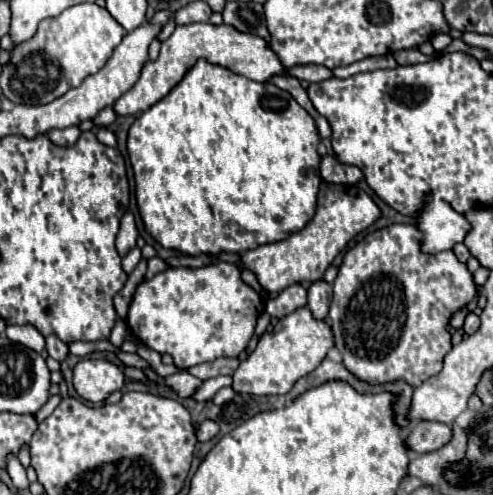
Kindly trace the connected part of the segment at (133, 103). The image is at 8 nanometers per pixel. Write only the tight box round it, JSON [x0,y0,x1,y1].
[114,24,284,116]

